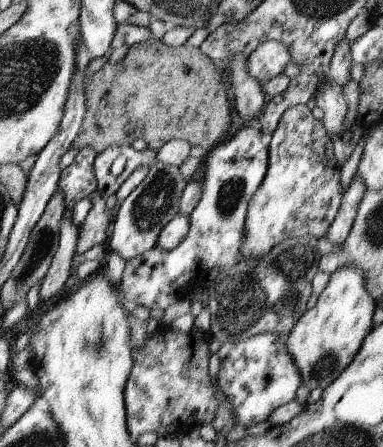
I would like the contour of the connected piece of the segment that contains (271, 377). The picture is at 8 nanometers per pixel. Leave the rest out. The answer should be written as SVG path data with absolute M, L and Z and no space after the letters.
M262 333L240 342L227 342L216 352L222 358L217 383L235 409L235 419L246 427L268 420L276 408L296 398L302 376L287 351L287 336Z

